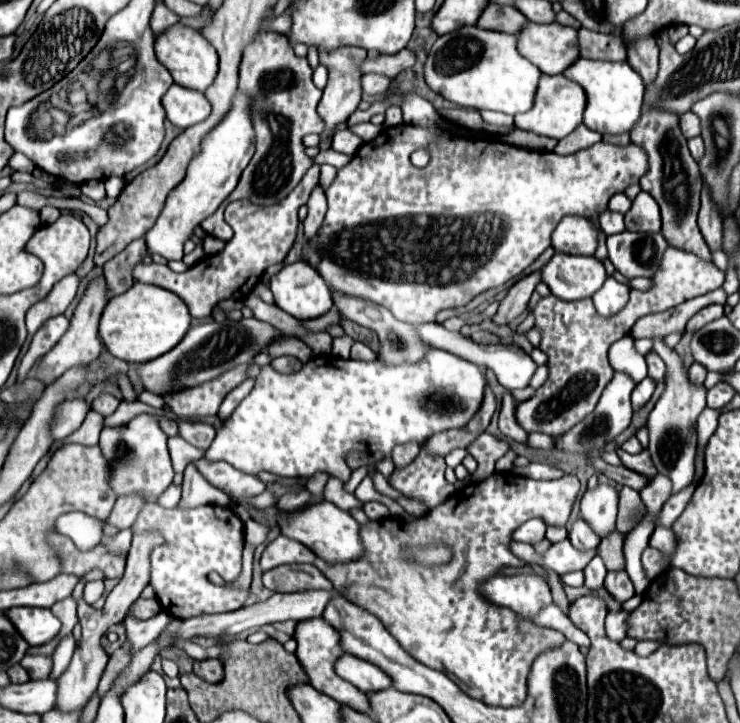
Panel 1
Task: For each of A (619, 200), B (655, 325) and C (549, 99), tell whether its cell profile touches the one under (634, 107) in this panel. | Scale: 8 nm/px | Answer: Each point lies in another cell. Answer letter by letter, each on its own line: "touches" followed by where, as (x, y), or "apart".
A: apart
B: apart
C: touches (583, 91)

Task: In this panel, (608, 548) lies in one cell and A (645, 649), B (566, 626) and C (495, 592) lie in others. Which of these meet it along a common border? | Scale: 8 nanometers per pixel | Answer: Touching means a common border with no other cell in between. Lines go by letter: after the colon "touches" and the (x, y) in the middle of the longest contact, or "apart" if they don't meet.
A: apart
B: apart
C: apart

